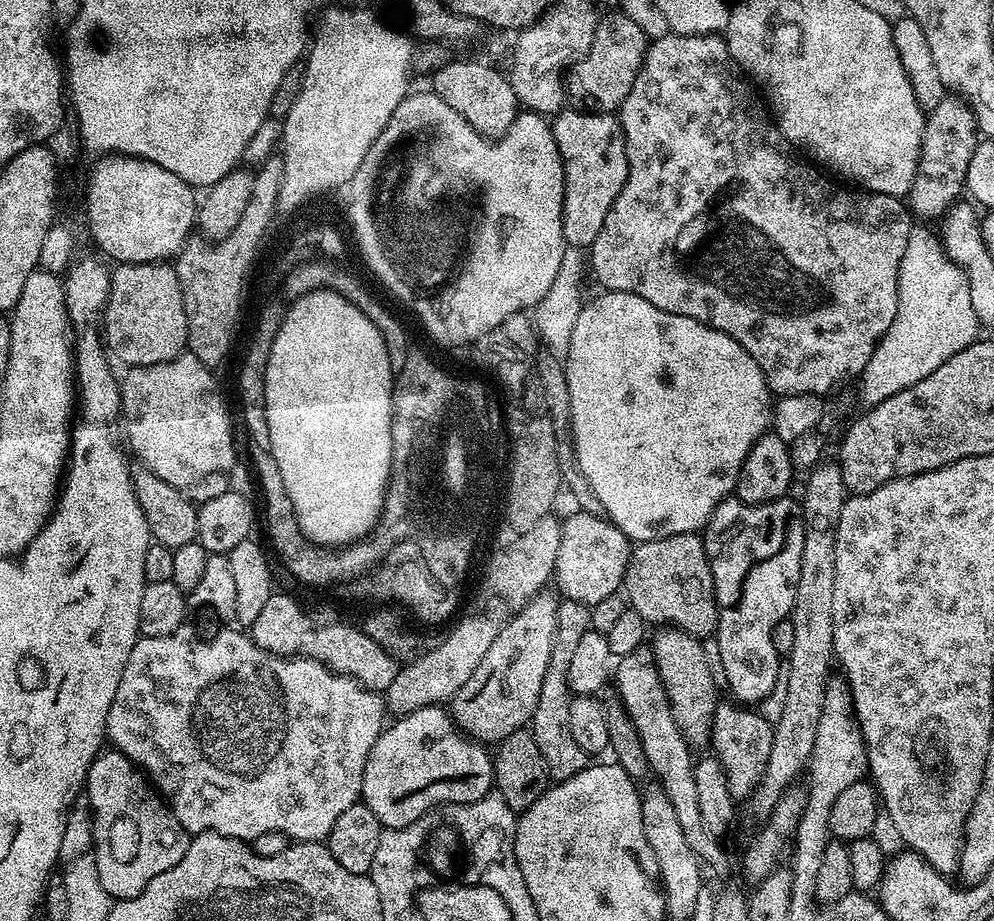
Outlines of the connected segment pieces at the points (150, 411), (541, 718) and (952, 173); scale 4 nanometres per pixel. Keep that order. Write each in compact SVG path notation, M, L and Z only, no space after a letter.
M185 350L172 360L158 362L154 366L129 367L125 372L128 373L122 376L120 380L120 411L122 413L122 424L126 429L127 447L130 449L133 457L136 455L137 458L140 459L138 461L143 467L148 468L158 478L162 478L163 482L168 482L170 486L181 490L186 490L191 484L198 482L198 478L224 474L229 471L227 468L236 460L236 448L232 445L232 420L228 417L228 404L224 401L224 396L220 393L220 388L216 385L215 378L212 377L215 376L213 369L207 368L199 358Z
M561 599L556 606L556 645L552 648L550 666L546 670L546 678L542 678L542 690L538 694L538 706L530 721L530 731L540 749L546 764L549 779L554 782L565 780L586 768L590 762L588 754L578 747L570 735L570 702L573 693L569 691L567 682L567 666L570 656L577 649L582 634L592 627L591 607L582 602Z
M948 94L945 100L940 100L933 106L932 112L927 113L924 121L924 133L922 134L922 146L920 147L920 161L918 162L918 170L916 177L912 183L912 188L908 191L906 203L908 211L913 217L919 218L921 221L935 221L944 215L953 204L961 199L962 193L965 191L964 183L966 182L966 170L970 166L970 158L974 158L974 154L978 151L978 129L976 119L968 106L967 100L961 100L955 95Z

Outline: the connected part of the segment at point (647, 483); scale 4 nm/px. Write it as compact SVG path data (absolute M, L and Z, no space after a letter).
M604 290L599 294L601 296L593 300L591 297L581 308L578 322L574 322L574 330L570 334L566 353L568 361L564 360L562 364L572 403L571 436L577 464L605 507L607 519L618 525L628 535L629 541L661 540L674 534L699 533L719 504L735 493L745 458L750 454L754 442L758 442L758 438L769 431L774 397L768 390L768 383L758 362L754 362L754 358L750 358L750 354L746 354L746 350L742 350L742 346L738 346L738 342L734 342L734 338L725 332L714 330L694 318L658 310L658 306L646 302L646 298L638 298L629 292Z

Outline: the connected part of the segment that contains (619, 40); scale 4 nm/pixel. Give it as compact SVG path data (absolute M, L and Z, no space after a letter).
M616 10L609 16L601 15L596 22L592 48L577 64L566 72L566 92L577 105L590 106L591 111L615 113L620 104L630 94L634 78L648 52L649 36L623 10Z

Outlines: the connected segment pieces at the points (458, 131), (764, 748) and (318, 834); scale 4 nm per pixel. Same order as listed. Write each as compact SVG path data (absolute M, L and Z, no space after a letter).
M425 90L425 92L413 91L400 103L398 110L394 110L390 122L398 126L428 124L432 128L440 128L440 132L444 132L444 137L448 140L448 148L452 148L452 152L462 153L464 165L472 167L472 176L476 176L476 180L484 180L484 188L488 191L488 216L484 216L484 232L480 232L480 240L476 240L476 252L472 252L472 260L468 260L468 272L464 272L464 276L460 276L460 284L456 284L456 292L452 292L452 300L448 300L448 304L444 304L444 321L448 324L448 332L452 332L452 336L458 337L458 345L466 346L466 344L474 342L476 344L481 338L495 333L497 331L495 328L499 324L506 323L511 316L518 315L523 308L529 308L529 310L535 309L539 305L540 299L550 290L550 286L554 286L554 278L558 274L558 265L562 262L562 254L566 245L564 235L562 234L564 163L558 154L558 146L554 142L552 125L541 113L524 110L516 115L514 122L510 126L510 130L493 142L489 137L477 134L474 126L470 126L470 122L466 122L466 118L462 118L462 114L458 114L458 110L454 110L451 106L446 106L442 102L442 98L438 98L435 92L431 90Z
M739 702L717 703L713 714L710 748L726 776L732 799L743 802L751 797L760 786L766 770L766 758L770 758L770 742L773 725L760 716L759 711Z
M191 626L174 630L165 636L140 636L130 658L126 658L126 670L122 670L122 682L118 682L118 694L108 715L107 739L111 747L130 758L154 785L157 793L170 805L178 822L189 834L213 832L235 840L251 842L258 834L281 832L292 842L324 842L334 822L338 822L345 810L350 810L360 799L362 774L366 770L366 758L374 742L378 742L386 727L384 721L386 700L379 692L364 688L348 676L331 672L317 660L306 660L303 656L275 656L262 650L253 642L251 635L240 632L220 632L213 640L203 640Z

